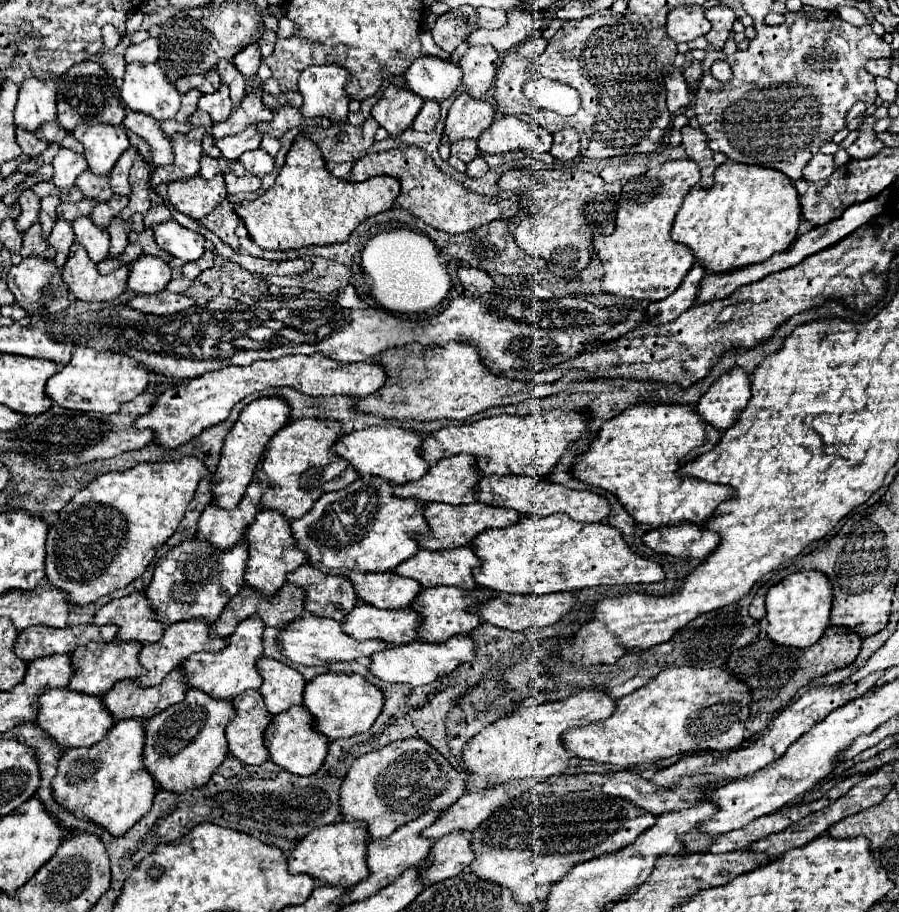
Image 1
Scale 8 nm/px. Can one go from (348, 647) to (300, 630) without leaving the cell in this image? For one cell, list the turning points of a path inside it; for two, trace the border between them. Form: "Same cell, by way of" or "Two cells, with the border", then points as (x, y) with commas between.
Same cell, by way of (305, 636)

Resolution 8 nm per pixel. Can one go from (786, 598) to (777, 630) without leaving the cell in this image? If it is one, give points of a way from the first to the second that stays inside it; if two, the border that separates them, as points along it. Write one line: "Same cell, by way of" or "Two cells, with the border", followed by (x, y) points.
Same cell, by way of (773, 614)

